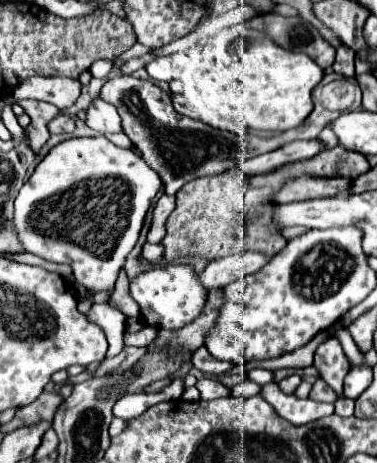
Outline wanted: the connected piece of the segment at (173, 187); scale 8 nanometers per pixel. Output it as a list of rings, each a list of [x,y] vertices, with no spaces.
[[[118,76],[118,78],[108,80],[102,86],[100,96],[118,108],[124,134],[142,152],[142,158],[158,172],[164,184],[164,192],[170,196],[176,194],[186,182],[200,178],[200,176],[226,172],[232,166],[236,166],[240,160],[250,160],[254,156],[266,154],[294,140],[314,140],[322,132],[322,128],[328,126],[328,122],[336,120],[342,114],[342,112],[330,112],[318,100],[314,100],[316,102],[314,112],[306,118],[302,126],[288,130],[280,136],[272,136],[272,138],[258,138],[250,134],[250,142],[248,142],[244,138],[238,138],[232,132],[216,130],[198,120],[182,118],[180,114],[176,116],[172,108],[172,96],[164,92],[162,88],[158,88],[152,80],[138,80],[134,76]]]

